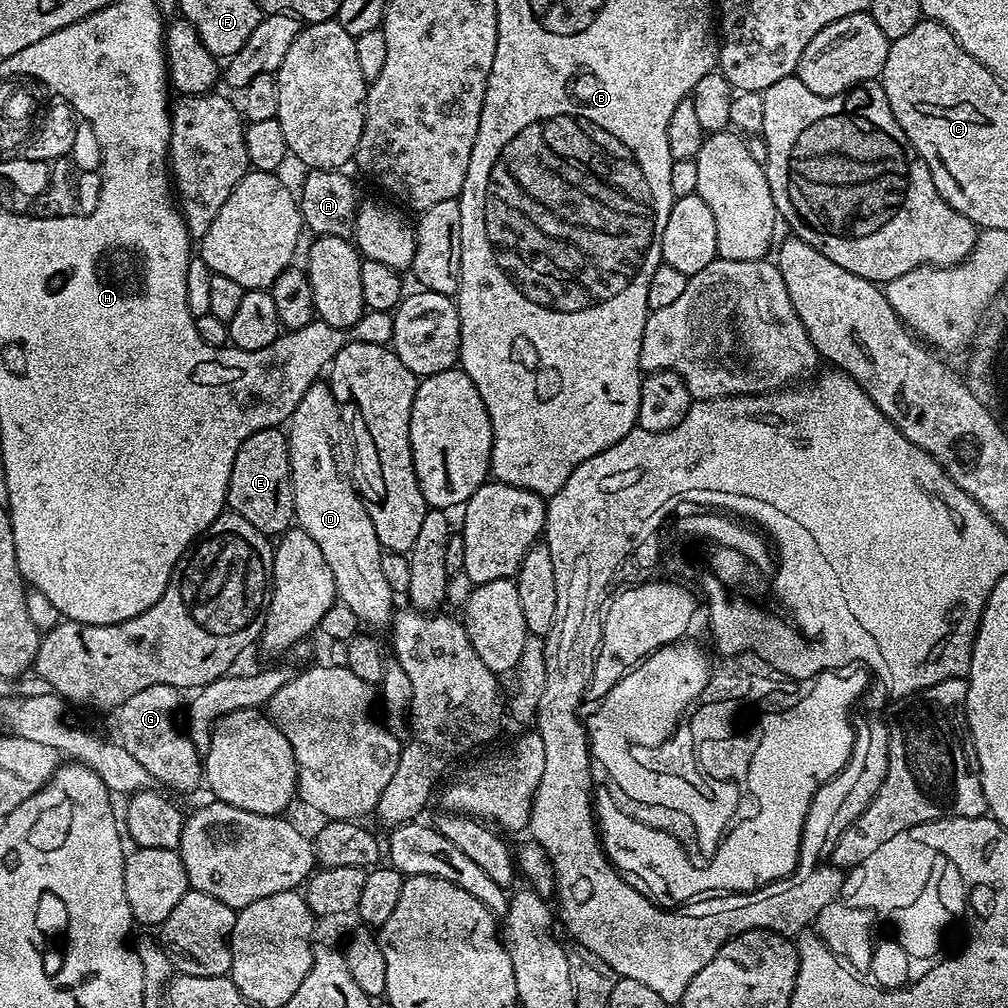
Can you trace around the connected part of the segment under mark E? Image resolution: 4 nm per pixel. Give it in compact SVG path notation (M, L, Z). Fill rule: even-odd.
M280 428L258 430L258 434L250 434L242 446L238 446L238 454L234 454L234 466L230 470L228 483L227 507L238 513L250 526L254 526L269 538L279 537L293 527L296 511L294 510L294 494L292 493L292 471L288 457L288 437Z

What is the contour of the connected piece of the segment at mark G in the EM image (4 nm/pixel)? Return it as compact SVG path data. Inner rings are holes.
M146 686L114 710L118 743L152 775L153 781L172 792L192 792L204 779L202 754L187 731L176 725L176 711L181 711L181 689L170 686Z

